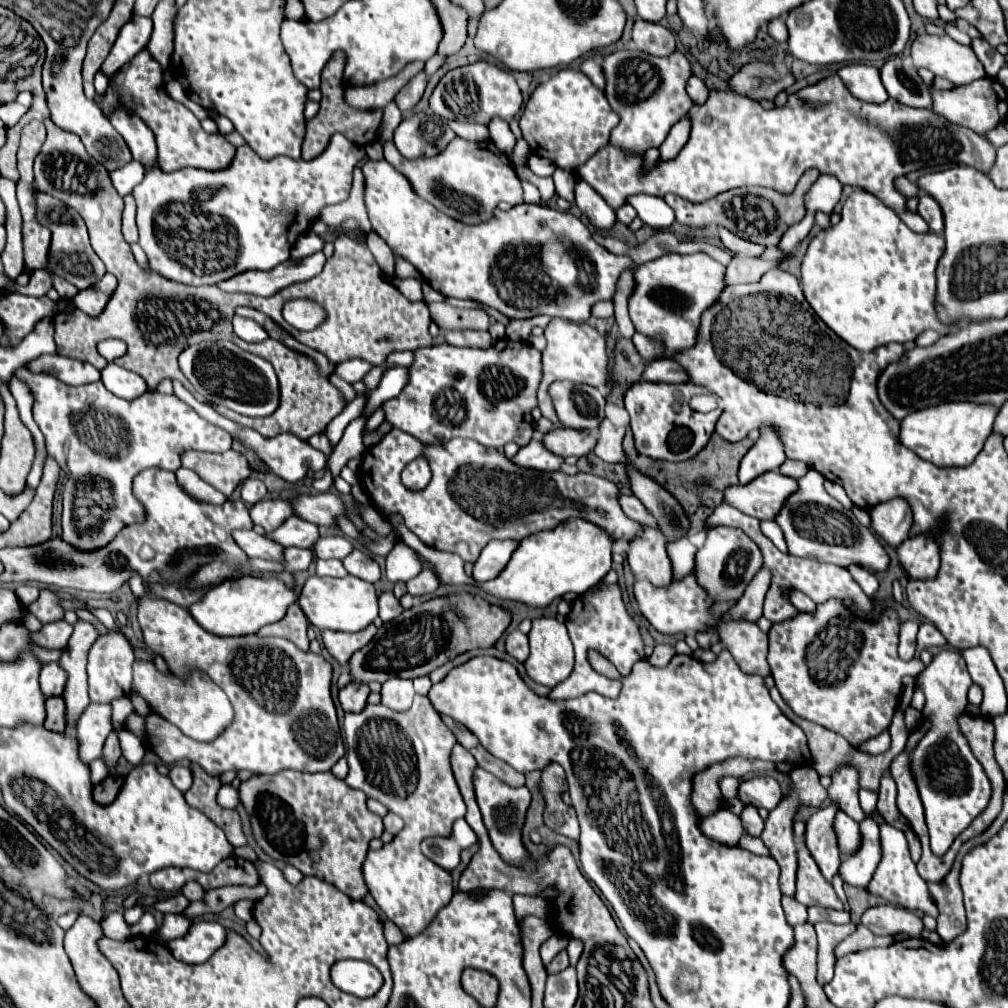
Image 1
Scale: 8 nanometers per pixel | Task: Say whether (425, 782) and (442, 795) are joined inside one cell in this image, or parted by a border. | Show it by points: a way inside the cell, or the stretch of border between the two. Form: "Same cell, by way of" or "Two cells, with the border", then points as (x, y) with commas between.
Same cell, by way of (436, 787)

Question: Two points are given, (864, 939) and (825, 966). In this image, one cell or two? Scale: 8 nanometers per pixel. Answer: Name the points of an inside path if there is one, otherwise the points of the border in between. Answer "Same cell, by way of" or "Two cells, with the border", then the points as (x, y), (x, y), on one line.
Two cells, with the border (837, 958), (834, 955), (836, 945), (839, 945), (846, 937), (854, 933), (857, 929), (857, 924)

